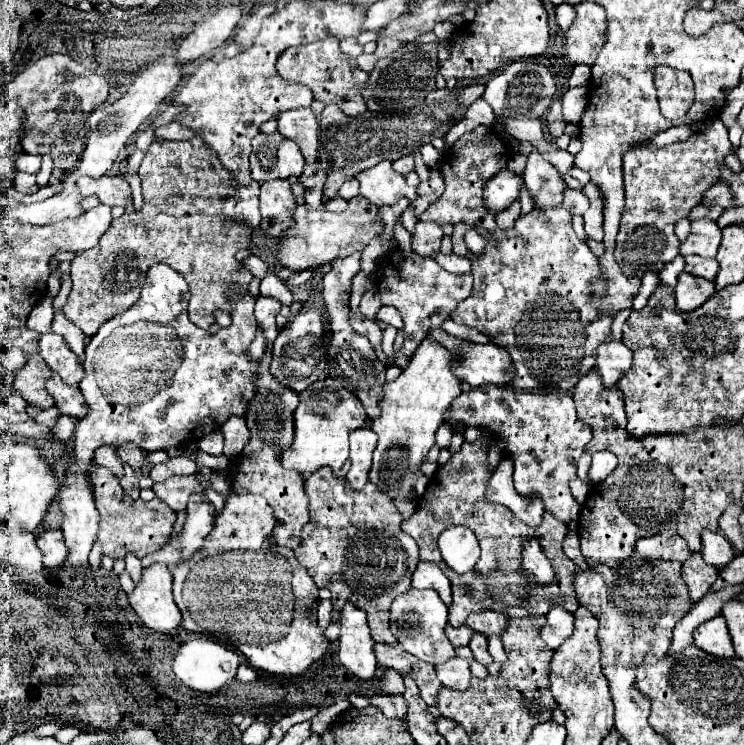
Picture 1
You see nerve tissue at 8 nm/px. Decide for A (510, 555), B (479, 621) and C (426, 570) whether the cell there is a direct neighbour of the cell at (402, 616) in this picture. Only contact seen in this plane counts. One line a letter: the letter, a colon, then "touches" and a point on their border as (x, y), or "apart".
A: touches (448, 614)
B: apart
C: touches (433, 590)

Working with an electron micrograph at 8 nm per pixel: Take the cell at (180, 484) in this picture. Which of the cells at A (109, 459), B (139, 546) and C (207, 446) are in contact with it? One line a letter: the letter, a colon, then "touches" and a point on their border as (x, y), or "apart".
A: apart
B: touches (165, 504)
C: apart

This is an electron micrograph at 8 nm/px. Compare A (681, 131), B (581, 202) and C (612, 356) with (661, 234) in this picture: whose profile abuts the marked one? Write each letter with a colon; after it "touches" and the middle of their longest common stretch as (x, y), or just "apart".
A: touches (670, 143)
B: apart
C: apart

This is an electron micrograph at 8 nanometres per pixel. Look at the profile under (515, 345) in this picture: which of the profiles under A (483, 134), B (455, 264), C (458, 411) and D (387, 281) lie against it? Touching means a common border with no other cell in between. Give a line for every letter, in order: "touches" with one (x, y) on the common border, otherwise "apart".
A: touches (475, 225)
B: touches (466, 257)
C: touches (522, 389)
D: touches (464, 298)

